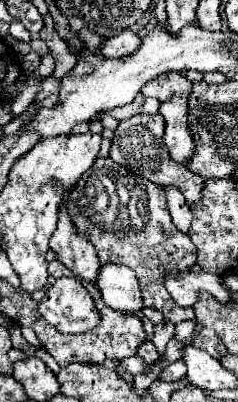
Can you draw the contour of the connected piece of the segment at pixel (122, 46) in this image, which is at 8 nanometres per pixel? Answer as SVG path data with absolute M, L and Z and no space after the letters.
M126 30L126 32L106 40L102 54L104 54L104 58L124 58L124 56L134 54L140 48L140 44L142 44L142 40L138 38L138 34L132 30Z

